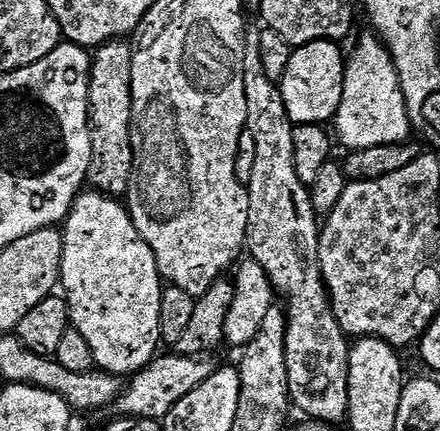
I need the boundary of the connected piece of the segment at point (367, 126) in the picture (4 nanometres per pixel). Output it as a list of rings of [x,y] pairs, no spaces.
[[[367,32],[356,42],[356,47],[346,58],[342,104],[334,119],[335,137],[349,151],[378,148],[378,144],[394,144],[409,137],[408,113],[400,87],[400,74],[394,68],[394,60],[388,55],[388,47]]]

